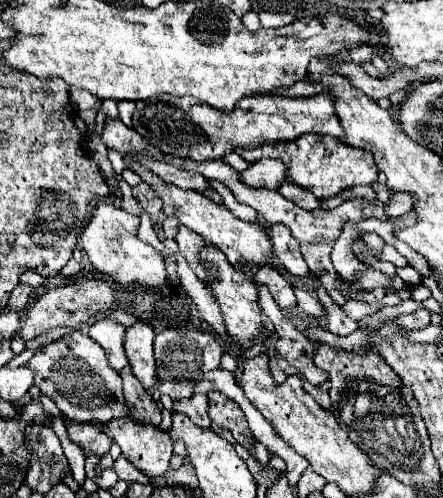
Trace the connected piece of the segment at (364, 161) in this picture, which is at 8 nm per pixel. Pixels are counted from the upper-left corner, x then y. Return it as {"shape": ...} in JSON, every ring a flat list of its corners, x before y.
{"shape":[[303,134,297,140,291,142,277,142,277,144,265,144,257,150,237,150,247,162,261,160,261,158,279,158,287,164,289,176,299,186,305,186,311,190,317,198,325,200,331,196,337,196,345,188,351,186,371,186,377,182,377,166,373,162,373,156,365,150,347,146,345,142,339,142,329,136,321,134]]}

